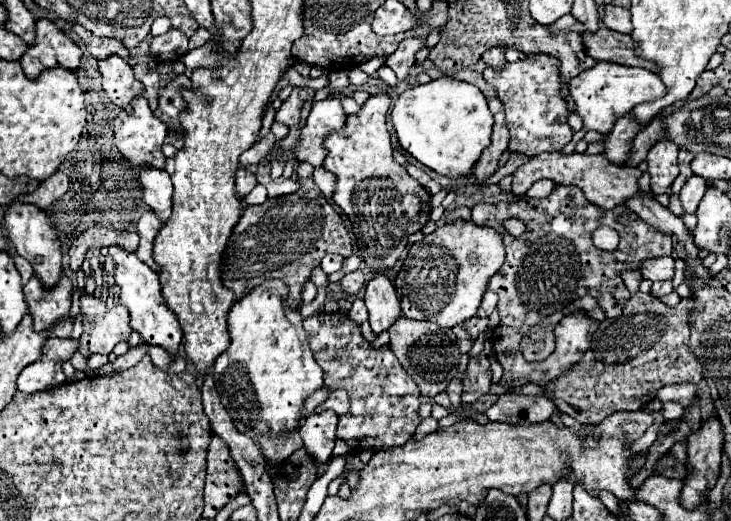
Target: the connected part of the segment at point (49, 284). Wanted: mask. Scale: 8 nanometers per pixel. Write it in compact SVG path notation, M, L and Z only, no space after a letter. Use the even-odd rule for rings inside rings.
M13 202L11 206L7 206L5 230L11 238L17 254L23 256L33 266L35 276L41 280L41 284L45 284L45 288L53 288L53 284L57 284L57 280L61 278L63 266L61 266L61 244L59 244L55 230L49 224L47 214L43 210L39 210L37 206Z

